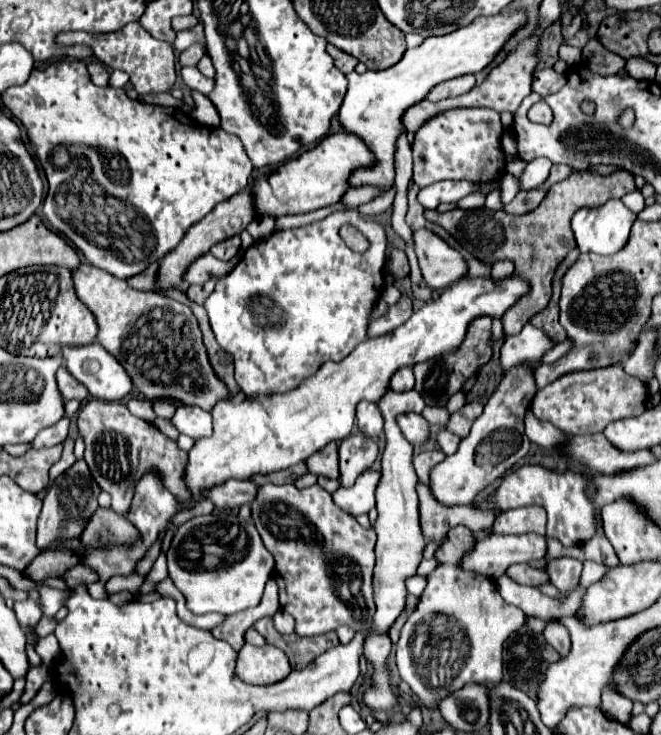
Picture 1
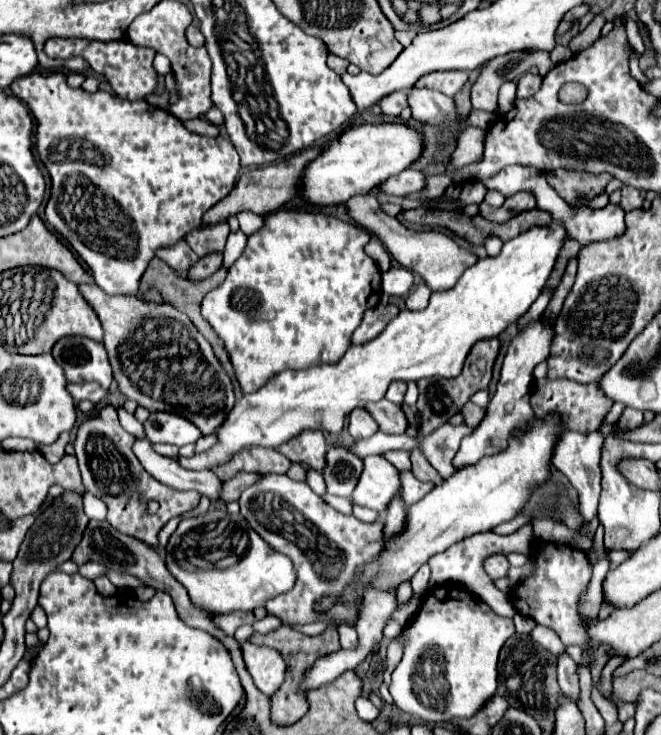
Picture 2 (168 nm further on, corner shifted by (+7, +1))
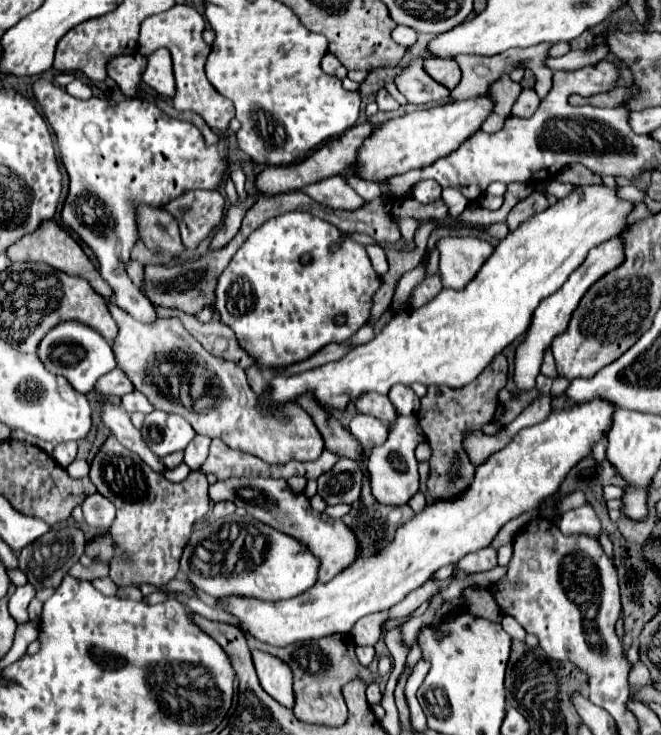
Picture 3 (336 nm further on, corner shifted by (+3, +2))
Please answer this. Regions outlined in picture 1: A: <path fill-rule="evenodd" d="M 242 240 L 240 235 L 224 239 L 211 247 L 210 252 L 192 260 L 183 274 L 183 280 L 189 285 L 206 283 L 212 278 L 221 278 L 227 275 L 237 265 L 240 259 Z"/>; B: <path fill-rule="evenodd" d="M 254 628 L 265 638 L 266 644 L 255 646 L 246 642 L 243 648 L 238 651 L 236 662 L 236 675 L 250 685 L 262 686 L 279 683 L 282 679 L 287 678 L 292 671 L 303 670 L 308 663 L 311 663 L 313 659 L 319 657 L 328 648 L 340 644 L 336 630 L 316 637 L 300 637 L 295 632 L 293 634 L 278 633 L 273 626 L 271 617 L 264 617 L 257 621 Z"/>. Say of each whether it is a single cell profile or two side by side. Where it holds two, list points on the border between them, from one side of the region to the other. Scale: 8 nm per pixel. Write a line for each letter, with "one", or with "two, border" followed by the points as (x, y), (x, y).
A: two, border (209, 252), (221, 260), (228, 260), (238, 255)
B: two, border (266, 644), (277, 646), (287, 657), (292, 670)

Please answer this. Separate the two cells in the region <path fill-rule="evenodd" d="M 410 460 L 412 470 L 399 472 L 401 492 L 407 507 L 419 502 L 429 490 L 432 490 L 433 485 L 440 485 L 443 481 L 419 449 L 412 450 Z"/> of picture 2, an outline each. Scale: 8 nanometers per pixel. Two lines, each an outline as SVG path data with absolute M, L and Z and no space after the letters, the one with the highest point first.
M419 449L412 450L410 460L412 462L411 472L414 473L415 478L423 482L433 483L433 485L441 484L443 481L441 475L434 470L428 459L422 455L422 451Z
M410 470L399 472L399 478L401 492L403 493L403 499L405 503L407 503L407 507L410 507L413 503L419 502L433 487L433 483L423 482L415 478L414 473Z

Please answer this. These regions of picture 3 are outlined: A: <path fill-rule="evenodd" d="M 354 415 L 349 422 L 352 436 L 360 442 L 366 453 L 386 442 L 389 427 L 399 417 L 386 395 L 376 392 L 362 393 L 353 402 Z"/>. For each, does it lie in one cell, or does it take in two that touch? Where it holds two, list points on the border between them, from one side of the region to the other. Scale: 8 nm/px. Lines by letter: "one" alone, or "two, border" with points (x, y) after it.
A: two, border (355, 413), (370, 414), (387, 426)

